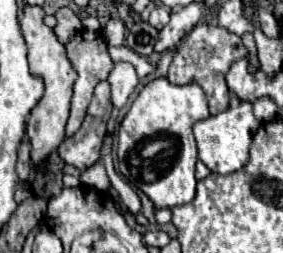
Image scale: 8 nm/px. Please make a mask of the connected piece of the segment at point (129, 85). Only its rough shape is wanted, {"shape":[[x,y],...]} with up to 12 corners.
{"shape":[[116,64],[108,76],[112,104],[122,108],[138,84],[132,64]]}

